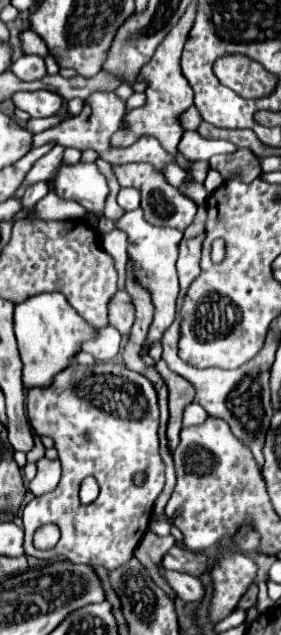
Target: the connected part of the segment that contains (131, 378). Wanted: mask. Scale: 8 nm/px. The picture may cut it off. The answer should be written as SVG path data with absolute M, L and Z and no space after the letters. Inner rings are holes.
M119 363L95 365L95 367L81 367L71 365L67 371L61 371L55 383L49 389L31 389L27 391L27 415L29 423L37 435L47 435L55 441L55 449L59 451L59 461L63 467L61 481L55 491L33 497L23 507L23 531L25 531L25 553L37 559L51 559L51 557L65 557L71 563L83 565L101 565L105 569L115 569L131 559L135 547L147 533L147 525L151 521L153 503L159 491L165 485L165 463L159 453L159 407L157 407L157 391L151 381ZM145 471L149 479L145 485L133 485L133 475ZM93 475L101 487L99 497L89 503L81 505L79 501L79 485L81 481ZM47 523L55 523L61 529L61 541L49 549L39 551L33 545L33 533Z

